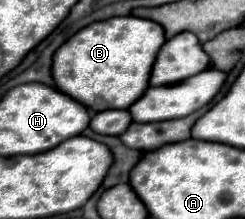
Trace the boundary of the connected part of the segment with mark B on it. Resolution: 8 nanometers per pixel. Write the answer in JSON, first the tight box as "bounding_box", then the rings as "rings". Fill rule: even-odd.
{"bounding_box":[52,16,164,112],"rings":[[[120,16],[94,22],[56,50],[52,76],[60,92],[96,112],[106,108],[130,108],[148,88],[152,64],[164,42],[164,28],[146,18]]]}

